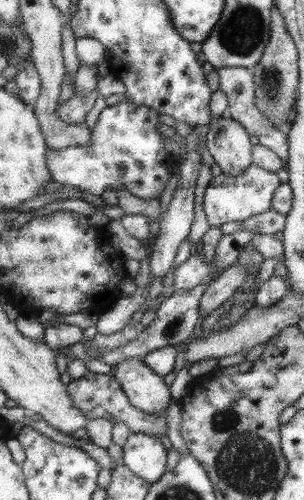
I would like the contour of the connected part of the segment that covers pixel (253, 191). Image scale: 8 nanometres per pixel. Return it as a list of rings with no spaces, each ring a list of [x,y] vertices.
[[[253,164],[240,176],[229,178],[220,174],[211,177],[202,197],[207,222],[211,226],[219,227],[225,222],[231,222],[232,220],[233,222],[239,222],[239,220],[245,220],[245,218],[249,218],[253,214],[265,212],[271,208],[273,193],[276,192],[279,186],[280,183],[276,173],[263,170]]]

